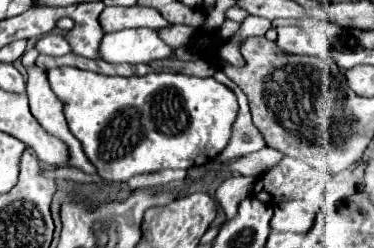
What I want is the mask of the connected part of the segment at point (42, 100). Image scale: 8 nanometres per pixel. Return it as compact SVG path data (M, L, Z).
M33 64L33 66L27 66L27 74L29 74L29 78L27 78L27 98L29 98L31 114L37 118L37 122L47 132L61 138L69 146L69 152L71 152L69 166L75 166L75 168L79 168L79 170L83 170L87 174L95 174L95 168L87 160L87 156L83 154L81 144L67 130L61 100L53 94L53 90L49 86L49 80L47 80L47 72Z

